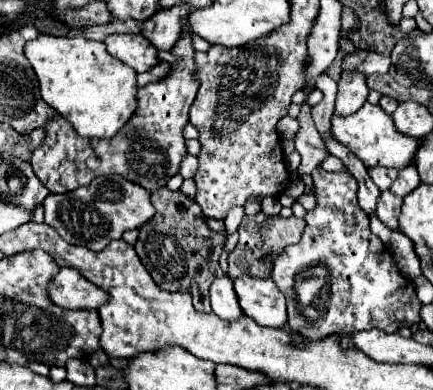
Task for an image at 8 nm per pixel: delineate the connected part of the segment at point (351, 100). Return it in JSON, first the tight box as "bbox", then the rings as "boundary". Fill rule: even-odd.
{"bbox":[335,70,369,116],"boundary":[[[343,70],[339,92],[337,92],[337,102],[335,102],[335,112],[341,116],[347,116],[351,112],[357,112],[361,104],[365,104],[369,88],[365,84],[365,74],[357,70]]]}

